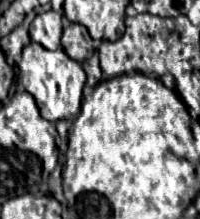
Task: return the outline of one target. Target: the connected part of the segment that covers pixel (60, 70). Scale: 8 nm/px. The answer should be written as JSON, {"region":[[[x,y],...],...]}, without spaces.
{"region":[[[29,43],[23,49],[23,59],[19,65],[19,81],[33,95],[41,115],[51,123],[55,123],[59,119],[71,119],[81,109],[85,71],[83,71],[81,63],[67,57],[67,53],[63,49],[49,51],[49,49],[43,49],[41,45]]]}

